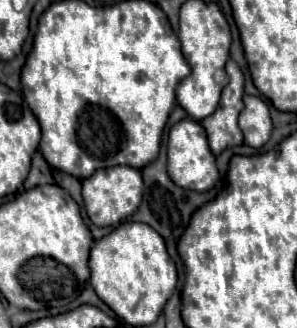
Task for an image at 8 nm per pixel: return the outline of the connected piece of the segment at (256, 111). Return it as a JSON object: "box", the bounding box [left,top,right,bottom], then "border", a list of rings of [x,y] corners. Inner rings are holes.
{"box":[240,96,272,148],"border":[[[244,96],[244,110],[240,114],[240,130],[244,132],[244,140],[256,148],[268,142],[272,132],[270,112],[264,100],[256,96]]]}

